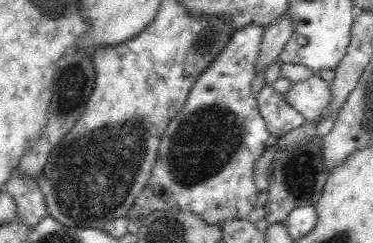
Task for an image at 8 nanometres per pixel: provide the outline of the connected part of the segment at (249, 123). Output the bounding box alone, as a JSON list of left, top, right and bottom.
[128,24,271,224]

